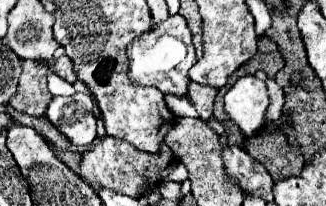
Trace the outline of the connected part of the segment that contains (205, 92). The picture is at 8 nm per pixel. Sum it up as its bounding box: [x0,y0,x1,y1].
[188,83,218,119]

